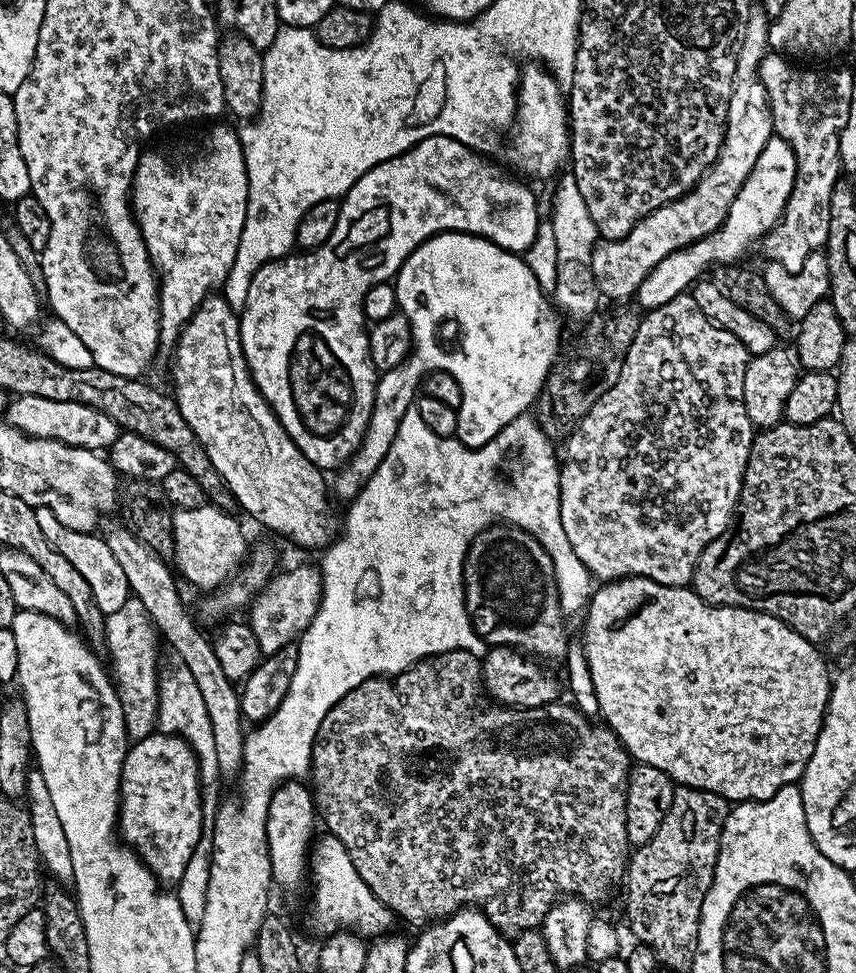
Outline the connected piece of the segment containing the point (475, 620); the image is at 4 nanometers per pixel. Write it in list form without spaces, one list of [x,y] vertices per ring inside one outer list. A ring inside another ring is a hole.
[[[503,522],[492,525],[491,528],[483,528],[483,530],[474,537],[472,545],[468,547],[468,557],[464,560],[464,604],[468,608],[468,614],[472,617],[472,629],[477,636],[483,638],[489,645],[506,644],[515,646],[525,654],[531,654],[536,658],[544,658],[540,656],[560,656],[567,657],[568,645],[570,637],[564,629],[565,613],[560,610],[560,595],[558,594],[558,586],[556,585],[556,575],[554,574],[554,562],[550,558],[550,554],[537,542],[531,532],[526,532],[521,528],[513,528],[511,524]]]

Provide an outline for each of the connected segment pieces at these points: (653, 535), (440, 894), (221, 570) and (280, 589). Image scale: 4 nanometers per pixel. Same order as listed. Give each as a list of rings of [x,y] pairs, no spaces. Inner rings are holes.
[[[690,294],[674,298],[662,306],[643,313],[640,325],[638,326],[638,334],[634,334],[634,342],[630,342],[629,352],[625,356],[625,364],[622,366],[622,372],[618,377],[618,382],[614,383],[614,386],[611,386],[610,390],[603,393],[602,396],[594,402],[594,406],[591,407],[590,412],[582,418],[580,424],[577,424],[574,431],[570,433],[566,439],[566,443],[563,445],[563,447],[565,447],[564,452],[562,448],[562,463],[560,466],[560,509],[562,510],[562,526],[566,530],[566,538],[570,541],[570,546],[574,550],[574,554],[578,554],[578,562],[582,562],[582,566],[586,566],[586,570],[597,581],[611,582],[613,580],[627,580],[630,576],[644,576],[647,580],[653,580],[654,582],[665,584],[671,588],[682,588],[691,585],[692,575],[694,574],[696,563],[702,554],[702,550],[707,544],[714,542],[714,538],[718,538],[718,534],[722,534],[727,530],[736,511],[736,501],[740,499],[740,484],[744,480],[744,466],[748,462],[748,451],[752,449],[752,437],[754,435],[754,427],[751,424],[750,418],[748,418],[743,400],[744,374],[746,373],[749,359],[750,357],[746,346],[742,346],[742,342],[738,342],[738,338],[734,338],[734,334],[722,330],[718,325],[712,323],[711,320],[705,318],[702,314],[702,310],[698,310],[698,302],[694,302],[694,298]],[[674,468],[678,468],[676,474],[682,476],[682,478],[678,478],[678,480],[682,480],[682,484],[678,484],[676,480],[672,480],[672,478],[674,478],[674,472],[672,472]],[[672,494],[682,494],[682,496],[714,496],[714,498],[686,498],[688,502],[684,502],[684,498],[672,498]]]
[[[454,650],[421,660],[397,676],[362,682],[362,686],[350,690],[350,694],[328,711],[312,748],[310,789],[315,809],[322,824],[328,827],[325,829],[346,846],[346,854],[350,854],[350,862],[354,862],[354,870],[358,870],[362,882],[366,882],[373,894],[399,919],[401,916],[408,924],[428,926],[453,916],[462,908],[475,906],[501,934],[514,938],[520,932],[539,929],[553,904],[565,894],[595,906],[611,894],[619,880],[621,883],[630,852],[626,834],[630,757],[607,726],[593,723],[575,703],[564,703],[553,702],[541,708],[510,708],[497,704],[484,691],[481,657]]]
[[[209,502],[198,510],[176,510],[172,513],[174,560],[180,563],[184,576],[196,588],[215,590],[225,583],[245,563],[250,543],[244,537],[231,511],[217,508]]]
[[[300,564],[289,572],[277,571],[272,579],[252,597],[246,622],[254,630],[261,657],[273,656],[283,648],[295,645],[310,626],[322,598],[319,567]]]

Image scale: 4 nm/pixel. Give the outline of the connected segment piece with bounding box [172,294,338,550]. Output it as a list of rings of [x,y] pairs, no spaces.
[[[209,294],[200,304],[200,309],[193,314],[190,322],[184,325],[180,330],[180,338],[176,341],[174,349],[176,361],[172,364],[172,384],[176,387],[174,391],[174,399],[178,410],[182,414],[182,418],[186,418],[186,422],[190,426],[190,430],[196,436],[197,442],[206,450],[206,454],[210,458],[210,462],[214,466],[214,470],[218,470],[218,474],[224,479],[224,485],[231,492],[233,501],[244,512],[249,512],[258,523],[264,528],[269,528],[272,532],[277,532],[280,536],[285,536],[288,540],[293,540],[300,548],[317,548],[323,550],[332,543],[338,532],[338,516],[332,513],[332,508],[328,505],[328,492],[330,496],[330,484],[324,481],[325,473],[317,468],[314,462],[310,462],[310,458],[306,458],[306,454],[302,454],[302,450],[290,438],[290,434],[286,434],[286,430],[282,426],[282,422],[278,422],[278,418],[274,414],[272,407],[266,402],[266,398],[256,387],[252,380],[252,371],[248,368],[248,363],[244,357],[244,347],[240,341],[240,316],[237,309],[229,306],[224,301],[223,295]]]

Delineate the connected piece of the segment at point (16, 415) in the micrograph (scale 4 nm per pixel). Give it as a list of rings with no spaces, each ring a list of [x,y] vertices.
[[[16,396],[8,405],[7,423],[27,436],[57,440],[75,448],[88,448],[92,452],[111,449],[112,443],[120,437],[121,429],[114,418],[106,418],[98,410],[78,402],[50,402],[50,398]]]

